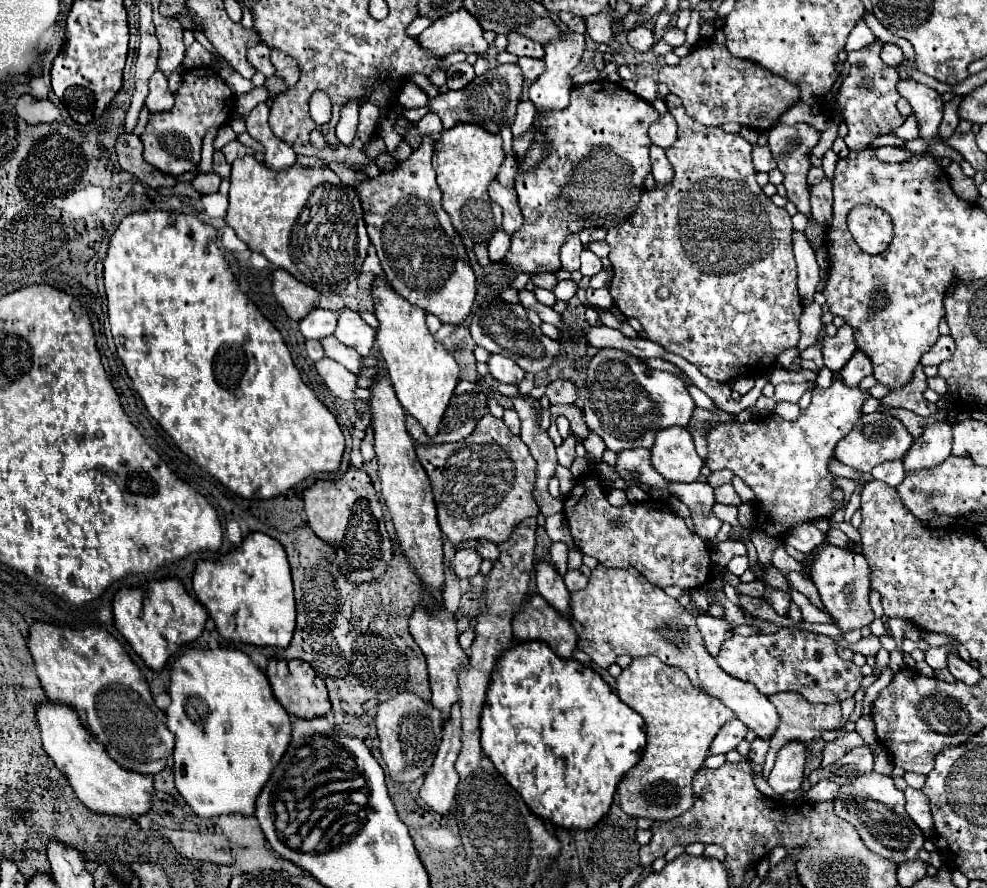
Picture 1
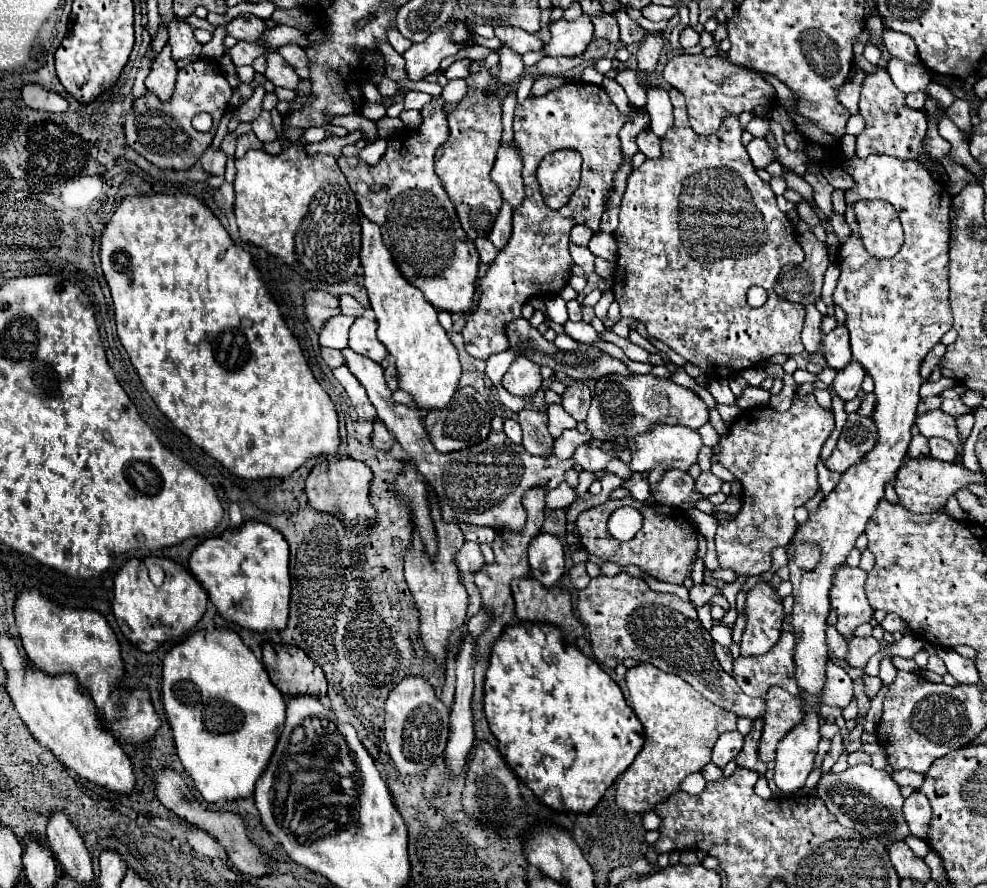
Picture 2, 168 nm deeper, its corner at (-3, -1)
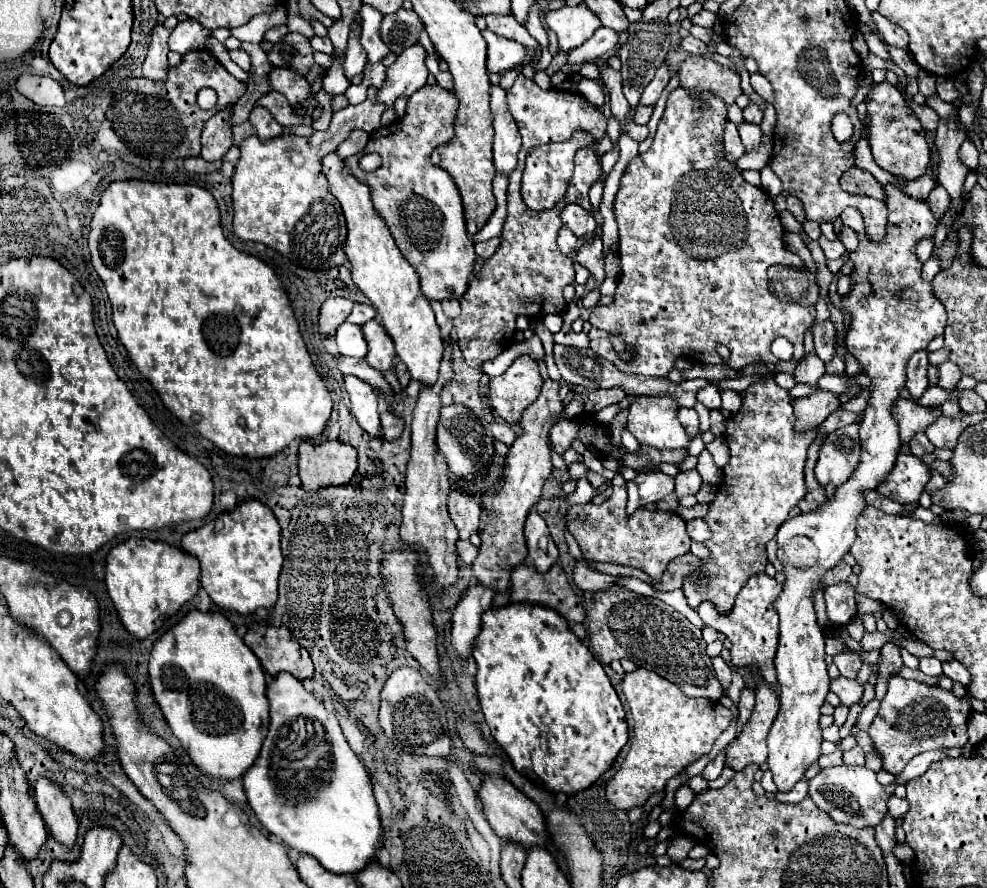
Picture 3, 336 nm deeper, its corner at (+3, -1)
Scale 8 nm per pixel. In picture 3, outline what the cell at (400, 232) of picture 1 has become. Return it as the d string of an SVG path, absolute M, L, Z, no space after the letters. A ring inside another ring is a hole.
M426 83L408 99L404 117L388 127L376 129L364 151L346 159L348 171L358 181L370 185L374 209L388 223L402 255L416 267L422 293L436 301L460 299L466 293L468 277L476 261L474 243L466 231L460 191L454 179L430 159L434 147L454 137L456 109L458 99L454 91ZM366 153L378 153L382 157L378 171L366 173L360 169L360 157Z

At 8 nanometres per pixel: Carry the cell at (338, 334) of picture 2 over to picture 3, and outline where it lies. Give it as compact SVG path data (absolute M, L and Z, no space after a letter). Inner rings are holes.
M348 321L344 325L340 325L340 331L336 333L336 343L338 343L342 355L366 357L366 353L368 353L368 343L364 341L362 327L352 325Z

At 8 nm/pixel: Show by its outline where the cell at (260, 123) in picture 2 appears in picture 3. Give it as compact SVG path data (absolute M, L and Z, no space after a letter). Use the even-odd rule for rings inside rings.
M254 107L250 113L250 123L254 125L256 135L262 141L276 137L276 135L282 135L282 131L284 131L284 127L272 117L272 113L266 107Z

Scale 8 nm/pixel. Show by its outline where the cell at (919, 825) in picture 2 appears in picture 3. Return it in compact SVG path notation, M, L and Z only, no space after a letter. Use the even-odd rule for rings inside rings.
M890 797L888 799L888 813L896 819L896 817L904 817L908 811L908 801L906 799L898 799L898 797Z

